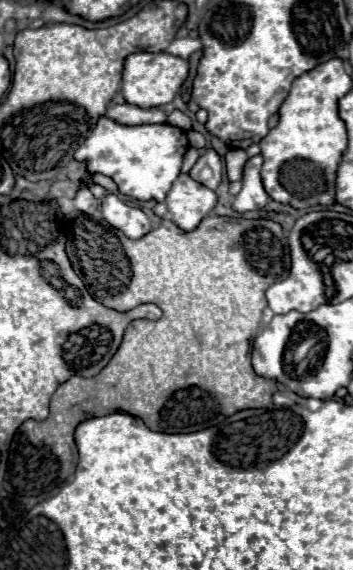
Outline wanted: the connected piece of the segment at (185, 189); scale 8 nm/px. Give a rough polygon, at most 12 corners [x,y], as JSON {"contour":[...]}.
{"contour":[[180,174],[166,196],[170,218],[194,230],[216,194]]}

